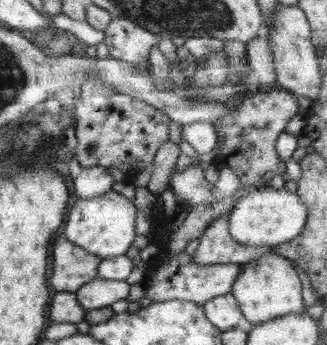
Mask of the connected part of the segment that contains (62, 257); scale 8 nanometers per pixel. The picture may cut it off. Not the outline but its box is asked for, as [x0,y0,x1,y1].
[50,236,101,292]

